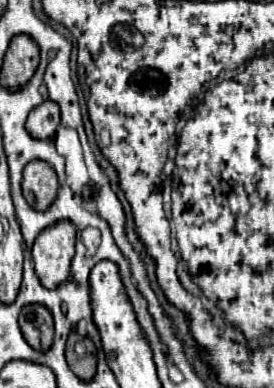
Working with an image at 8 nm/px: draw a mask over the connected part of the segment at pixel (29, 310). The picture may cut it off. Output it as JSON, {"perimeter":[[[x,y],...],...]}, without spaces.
{"perimeter":[[[31,304],[21,310],[19,326],[27,344],[39,352],[47,352],[53,344],[53,316],[45,306]]]}

